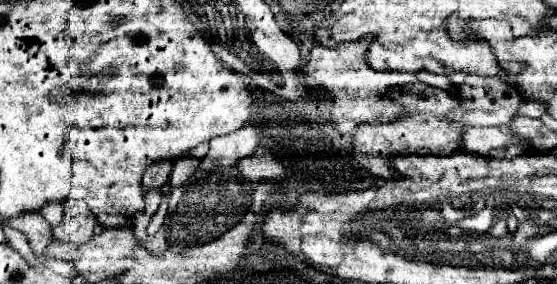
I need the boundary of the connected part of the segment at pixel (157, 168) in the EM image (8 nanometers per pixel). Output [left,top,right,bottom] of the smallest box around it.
[143,161,173,191]

